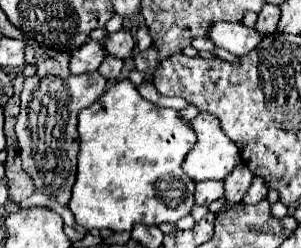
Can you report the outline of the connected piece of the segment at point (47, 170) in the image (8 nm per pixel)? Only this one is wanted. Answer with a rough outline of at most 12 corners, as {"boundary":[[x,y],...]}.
{"boundary":[[60,52],[20,94],[16,136],[36,190],[70,202],[78,112],[106,90]]}

